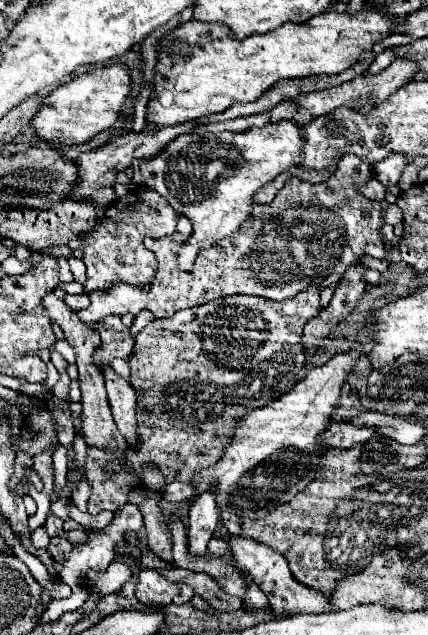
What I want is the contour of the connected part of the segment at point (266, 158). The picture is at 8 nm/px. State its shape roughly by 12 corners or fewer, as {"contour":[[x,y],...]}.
{"contour":[[302,123],[186,133],[144,183],[194,223],[178,251],[238,231],[304,151]]}

